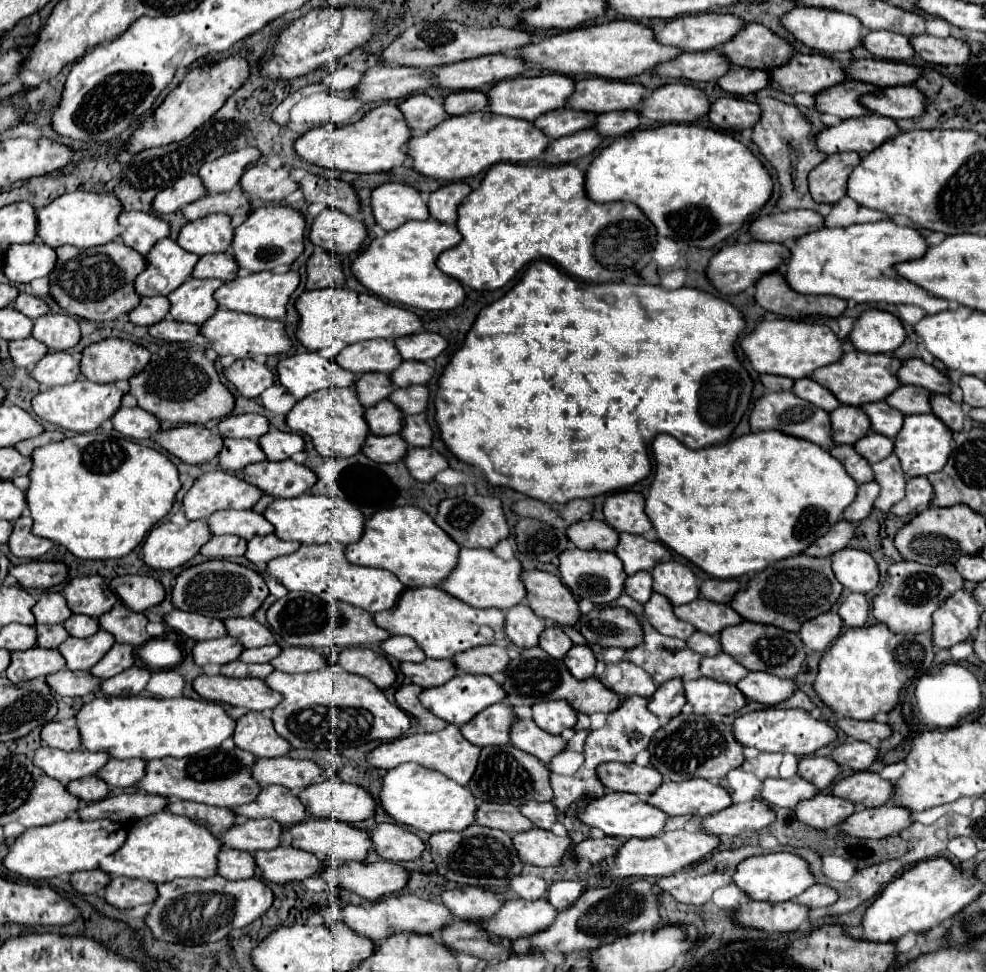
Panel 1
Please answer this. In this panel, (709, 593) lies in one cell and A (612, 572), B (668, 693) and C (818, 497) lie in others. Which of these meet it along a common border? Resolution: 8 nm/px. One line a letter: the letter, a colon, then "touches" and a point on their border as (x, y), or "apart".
A: apart
B: apart
C: touches (724, 579)

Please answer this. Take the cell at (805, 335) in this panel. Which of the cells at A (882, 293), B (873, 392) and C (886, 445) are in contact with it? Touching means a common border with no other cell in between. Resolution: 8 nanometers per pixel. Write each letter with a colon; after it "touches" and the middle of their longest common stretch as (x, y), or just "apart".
A: apart
B: touches (828, 364)
C: apart

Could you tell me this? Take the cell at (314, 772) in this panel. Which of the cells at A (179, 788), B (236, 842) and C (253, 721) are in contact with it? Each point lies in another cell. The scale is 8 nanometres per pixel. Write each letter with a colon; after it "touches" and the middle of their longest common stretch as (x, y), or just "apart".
A: touches (254, 777)
B: apart
C: touches (273, 756)

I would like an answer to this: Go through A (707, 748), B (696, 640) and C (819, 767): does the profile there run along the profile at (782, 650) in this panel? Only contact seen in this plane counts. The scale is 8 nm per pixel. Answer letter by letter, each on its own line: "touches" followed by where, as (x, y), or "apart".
A: apart
B: touches (720, 643)
C: apart

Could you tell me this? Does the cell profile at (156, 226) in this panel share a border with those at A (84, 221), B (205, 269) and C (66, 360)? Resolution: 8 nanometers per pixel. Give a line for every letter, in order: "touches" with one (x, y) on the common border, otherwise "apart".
A: touches (120, 224)
B: apart
C: apart

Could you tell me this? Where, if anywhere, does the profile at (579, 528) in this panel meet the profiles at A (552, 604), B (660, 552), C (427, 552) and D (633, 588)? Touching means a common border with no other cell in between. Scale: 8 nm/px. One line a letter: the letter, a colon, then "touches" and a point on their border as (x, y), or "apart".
A: apart
B: touches (618, 542)
C: apart
D: apart

